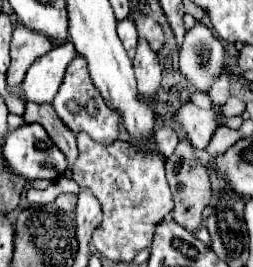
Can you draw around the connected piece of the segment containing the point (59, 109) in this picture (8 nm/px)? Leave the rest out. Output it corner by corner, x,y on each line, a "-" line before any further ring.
75,56
71,64
67,66
63,84
53,100
53,108
59,114
59,118
75,132
87,132
93,140
99,140
101,144
111,144
111,140
119,138
119,116
111,112
105,104
99,92
95,92
95,86
91,84
91,78
87,76
87,62
81,56

